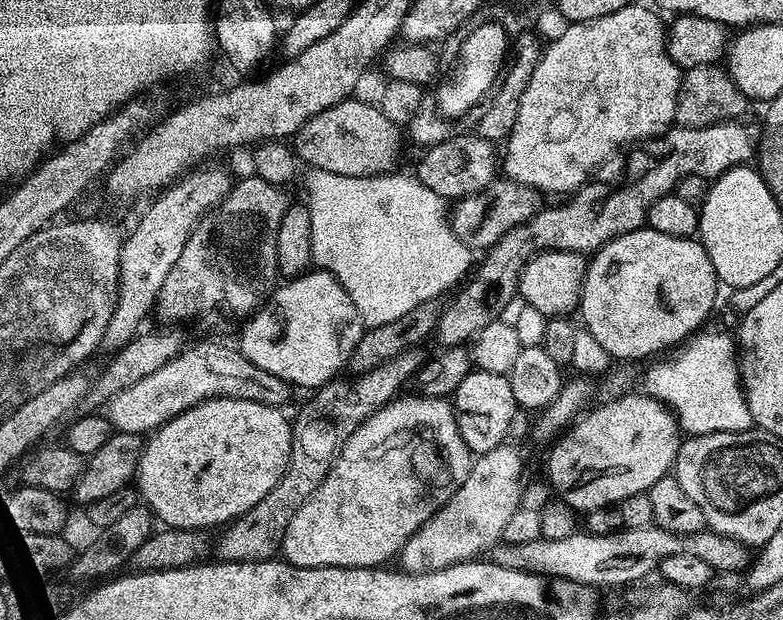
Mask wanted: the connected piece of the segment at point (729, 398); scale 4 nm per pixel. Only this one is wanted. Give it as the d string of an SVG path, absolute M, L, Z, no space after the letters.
M724 332L706 333L695 335L678 356L650 369L644 376L643 391L668 404L681 429L692 436L709 432L744 434L753 422L740 383L737 341Z

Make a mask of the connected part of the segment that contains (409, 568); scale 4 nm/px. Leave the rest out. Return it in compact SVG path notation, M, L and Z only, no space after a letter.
M505 442L500 445L500 447L490 450L489 452L479 453L472 461L472 469L470 474L466 474L466 482L462 482L462 486L458 486L458 490L454 490L454 494L444 503L441 508L434 513L434 515L423 524L423 526L414 533L412 537L409 538L404 547L400 549L398 553L398 560L401 560L403 571L405 572L433 572L434 570L442 570L443 568L449 568L455 564L462 564L471 561L478 552L485 549L491 549L493 546L501 543L502 537L504 535L504 527L506 526L506 521L511 518L514 514L514 510L518 510L522 507L522 500L520 500L520 495L524 492L524 460L520 457L520 452L516 448L511 448L511 443Z

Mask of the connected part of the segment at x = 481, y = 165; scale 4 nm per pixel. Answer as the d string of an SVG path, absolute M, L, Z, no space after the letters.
M453 133L453 136L444 142L429 145L421 158L416 170L417 179L434 190L446 200L463 199L476 192L481 192L495 180L500 166L500 158L495 143L483 136L473 134Z

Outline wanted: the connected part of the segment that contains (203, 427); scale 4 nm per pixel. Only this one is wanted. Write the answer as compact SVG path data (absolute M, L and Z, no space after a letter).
M221 396L186 410L182 419L192 424L192 444L198 446L202 460L202 466L194 468L194 472L202 472L194 484L198 500L188 504L184 516L167 516L163 523L173 528L209 530L215 524L227 525L262 502L287 472L294 447L292 424L280 411L271 404Z

